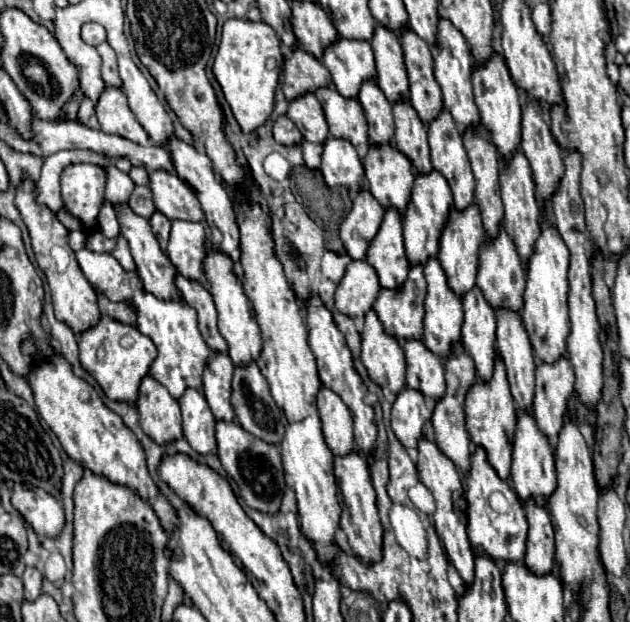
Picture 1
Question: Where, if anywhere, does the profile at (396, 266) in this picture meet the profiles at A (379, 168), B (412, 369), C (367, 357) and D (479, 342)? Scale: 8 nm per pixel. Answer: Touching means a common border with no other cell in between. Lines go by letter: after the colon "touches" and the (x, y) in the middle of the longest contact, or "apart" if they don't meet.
A: touches (394, 208)
B: apart
C: apart
D: apart

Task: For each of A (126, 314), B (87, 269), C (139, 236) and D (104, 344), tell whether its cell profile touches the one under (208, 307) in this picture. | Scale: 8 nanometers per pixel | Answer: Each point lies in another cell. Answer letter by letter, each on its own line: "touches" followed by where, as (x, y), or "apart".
A: apart
B: touches (197, 324)
C: touches (178, 289)
D: apart

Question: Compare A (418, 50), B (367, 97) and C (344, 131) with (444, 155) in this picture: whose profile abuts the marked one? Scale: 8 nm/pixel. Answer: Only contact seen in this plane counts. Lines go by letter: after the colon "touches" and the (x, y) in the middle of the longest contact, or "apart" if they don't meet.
A: touches (435, 116)
B: apart
C: apart

